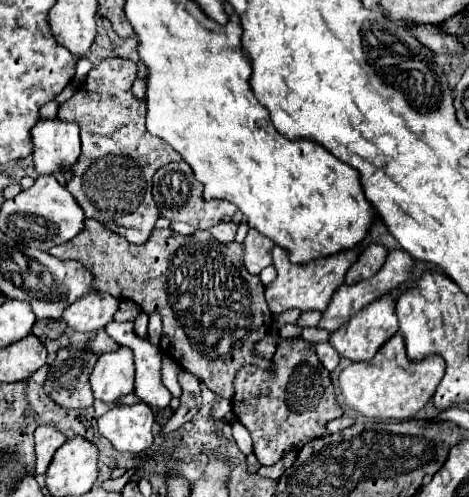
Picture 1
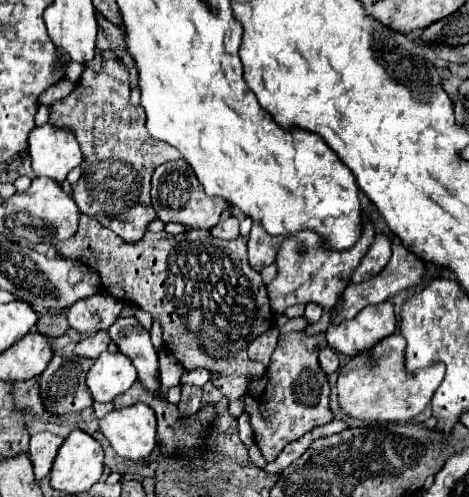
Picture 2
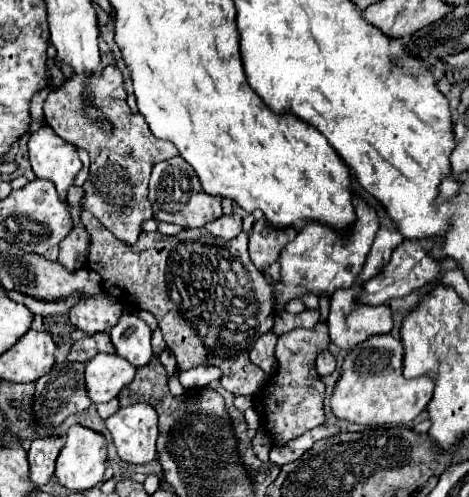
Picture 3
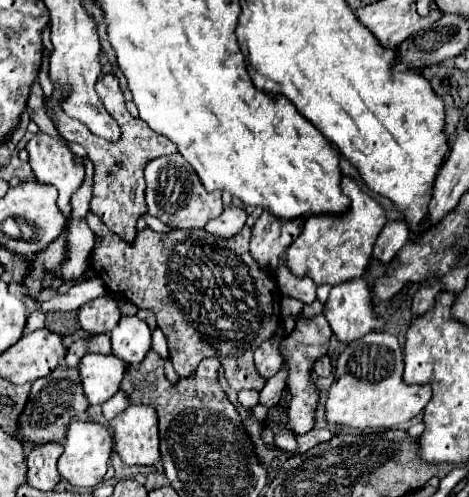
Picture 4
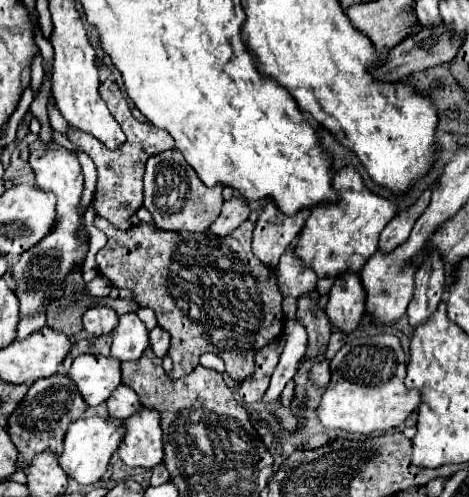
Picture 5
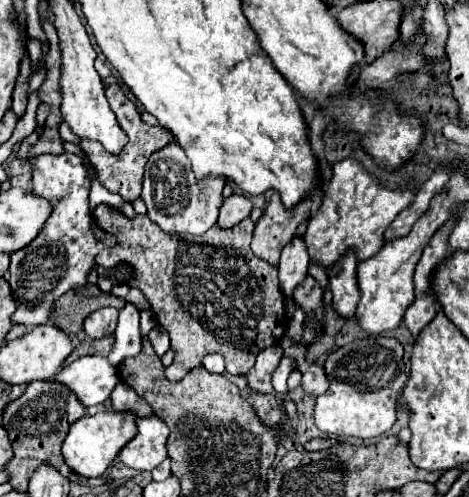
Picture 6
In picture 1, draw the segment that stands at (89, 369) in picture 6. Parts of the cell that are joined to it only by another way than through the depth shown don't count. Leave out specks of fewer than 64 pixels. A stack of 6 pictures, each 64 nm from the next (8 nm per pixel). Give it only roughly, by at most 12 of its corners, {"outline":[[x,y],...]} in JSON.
{"outline":[[120,346],[90,376],[96,400],[114,404],[134,390],[134,354]]}

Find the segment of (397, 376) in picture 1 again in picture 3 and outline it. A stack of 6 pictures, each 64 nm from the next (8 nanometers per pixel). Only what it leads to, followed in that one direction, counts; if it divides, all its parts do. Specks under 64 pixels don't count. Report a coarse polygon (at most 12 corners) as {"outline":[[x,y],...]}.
{"outline":[[372,336],[348,352],[334,416],[412,422],[434,380],[402,376],[402,342]]}

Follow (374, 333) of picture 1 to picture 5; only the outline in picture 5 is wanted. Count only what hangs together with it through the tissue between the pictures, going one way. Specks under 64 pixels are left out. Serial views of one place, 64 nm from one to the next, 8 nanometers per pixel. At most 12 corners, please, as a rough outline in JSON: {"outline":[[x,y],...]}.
{"outline":[[348,272],[334,280],[324,312],[344,334],[360,328],[364,286]]}

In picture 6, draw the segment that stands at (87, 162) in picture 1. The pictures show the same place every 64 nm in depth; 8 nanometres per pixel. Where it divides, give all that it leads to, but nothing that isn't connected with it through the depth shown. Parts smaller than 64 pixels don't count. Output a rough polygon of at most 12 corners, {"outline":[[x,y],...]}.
{"outline":[[118,84],[106,98],[128,144],[112,156],[80,140],[100,184],[132,204],[148,156],[172,144],[162,126],[140,120]]}

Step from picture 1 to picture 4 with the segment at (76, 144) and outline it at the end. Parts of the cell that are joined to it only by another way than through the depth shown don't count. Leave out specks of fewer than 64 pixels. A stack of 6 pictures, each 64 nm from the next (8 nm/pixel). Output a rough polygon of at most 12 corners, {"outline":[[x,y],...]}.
{"outline":[[38,132],[26,144],[34,176],[70,196],[84,180],[84,160],[62,138]]}

